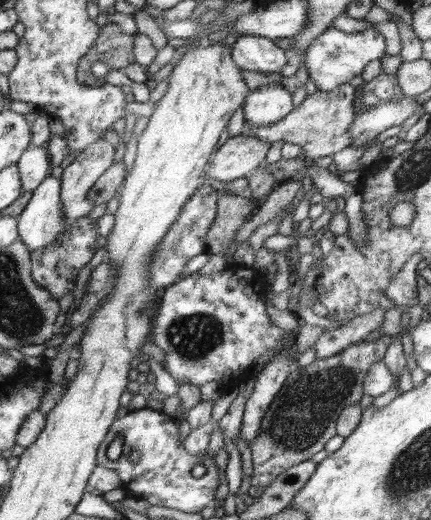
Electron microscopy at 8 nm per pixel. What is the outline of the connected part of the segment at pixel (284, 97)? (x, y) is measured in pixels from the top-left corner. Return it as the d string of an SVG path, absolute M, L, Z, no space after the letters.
M284 84L250 91L243 104L249 126L274 124L294 109L293 94L284 90Z

